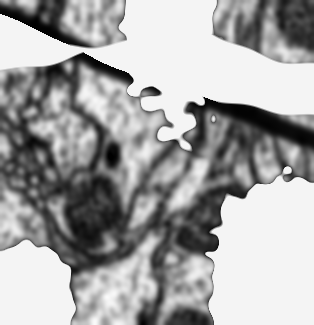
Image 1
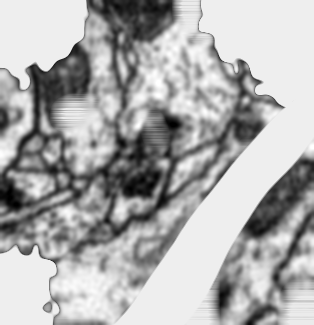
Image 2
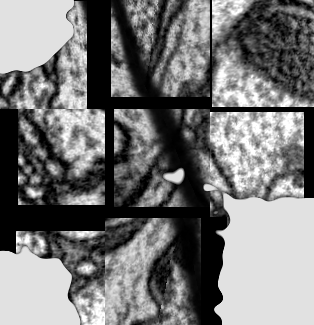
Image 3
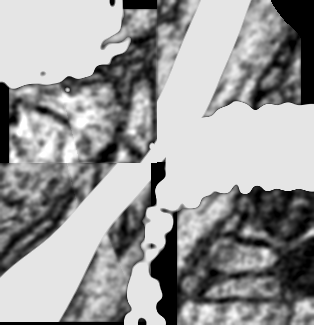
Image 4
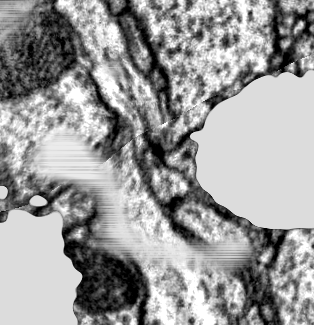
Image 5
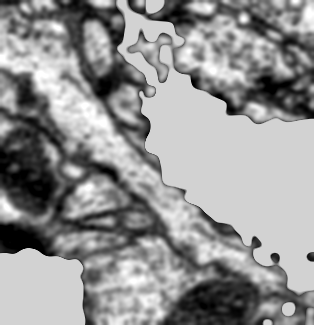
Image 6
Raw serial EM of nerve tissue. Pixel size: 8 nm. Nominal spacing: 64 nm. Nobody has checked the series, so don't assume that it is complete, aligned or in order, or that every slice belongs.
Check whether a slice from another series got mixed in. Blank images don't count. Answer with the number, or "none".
2

